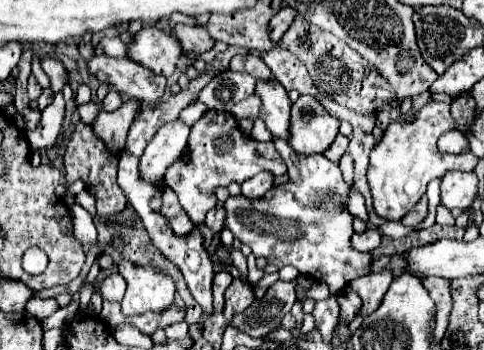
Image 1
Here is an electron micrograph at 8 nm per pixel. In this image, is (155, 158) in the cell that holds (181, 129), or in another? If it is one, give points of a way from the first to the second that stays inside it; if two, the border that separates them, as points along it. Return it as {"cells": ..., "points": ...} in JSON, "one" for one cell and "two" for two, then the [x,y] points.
{"cells":"one","points":[[173,148]]}

